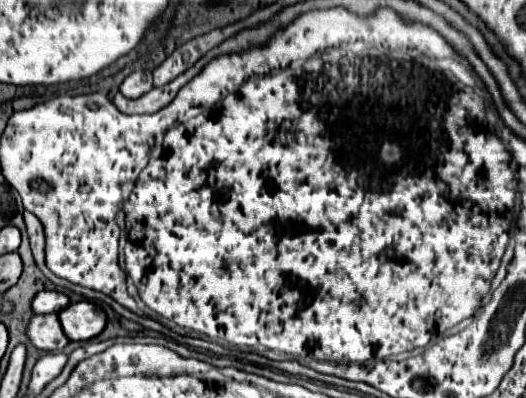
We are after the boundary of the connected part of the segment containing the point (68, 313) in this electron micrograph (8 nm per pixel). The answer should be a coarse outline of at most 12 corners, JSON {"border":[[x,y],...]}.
{"border":[[92,301],[70,303],[58,319],[70,341],[88,341],[106,327]]}

